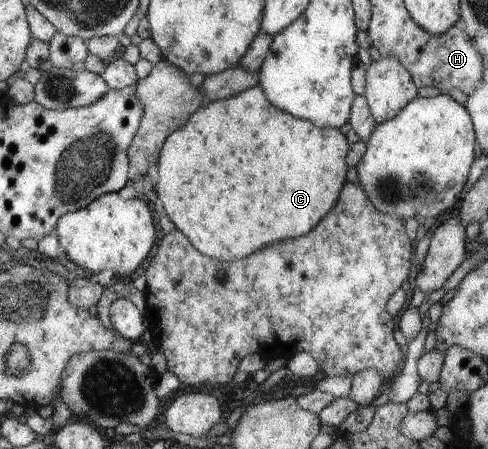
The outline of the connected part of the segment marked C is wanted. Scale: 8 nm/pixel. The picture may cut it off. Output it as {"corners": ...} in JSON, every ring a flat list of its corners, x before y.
{"corners":[[256,85,246,88,244,92,240,92,236,96,204,103,193,115,190,115,189,122,165,140,161,159,158,160,158,168,154,175,153,187,157,198,162,200,162,206,168,218,174,223,176,229,185,233,186,238,190,240,198,252,221,261,232,262,253,255,254,252,270,247,274,243,297,239,299,236,306,236,308,232,312,231,337,206,338,199,346,184,348,150,350,150,348,140,340,130,318,128,318,125,313,122,290,116,288,112,282,112,282,109,275,106,266,96,266,92]]}

